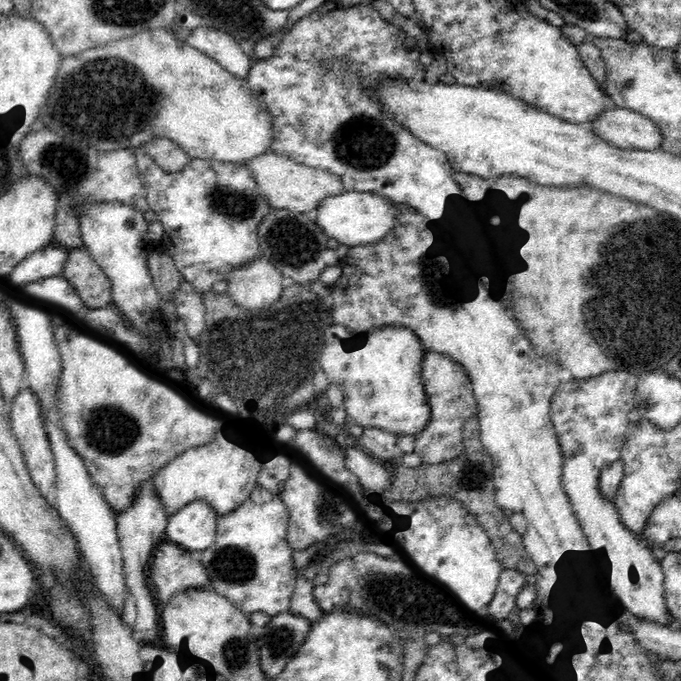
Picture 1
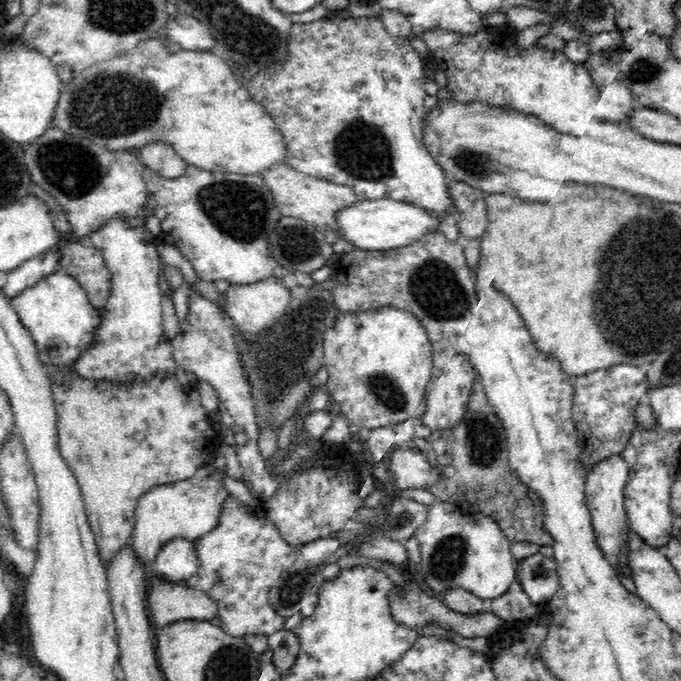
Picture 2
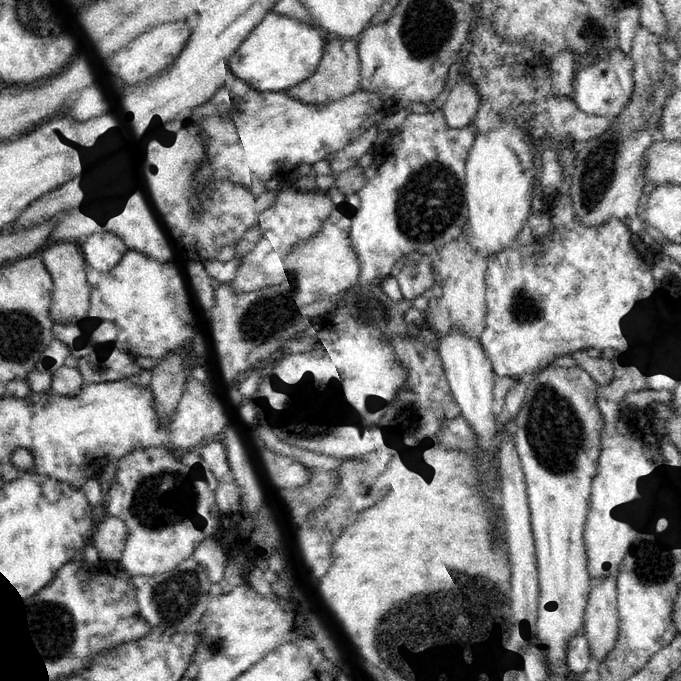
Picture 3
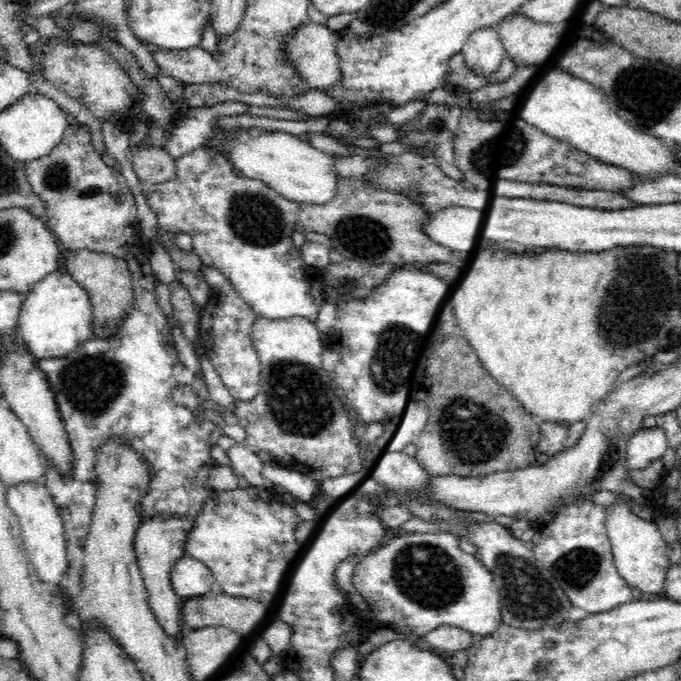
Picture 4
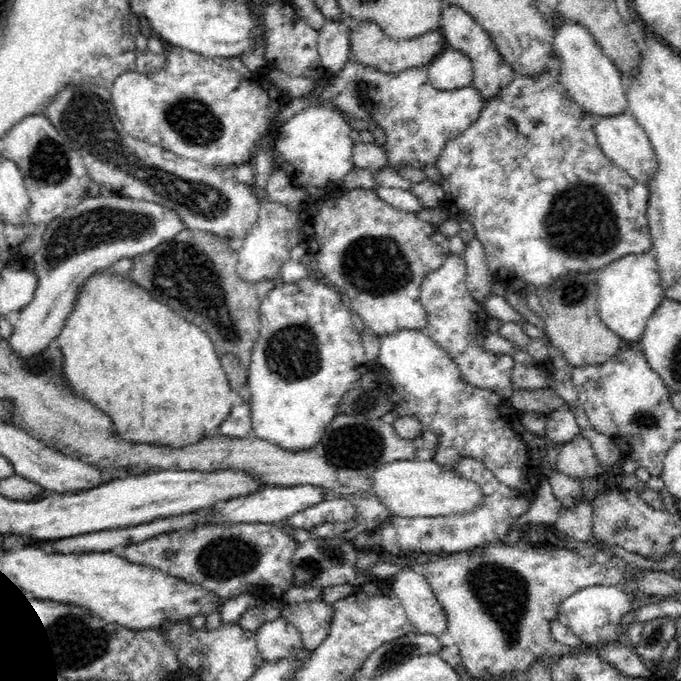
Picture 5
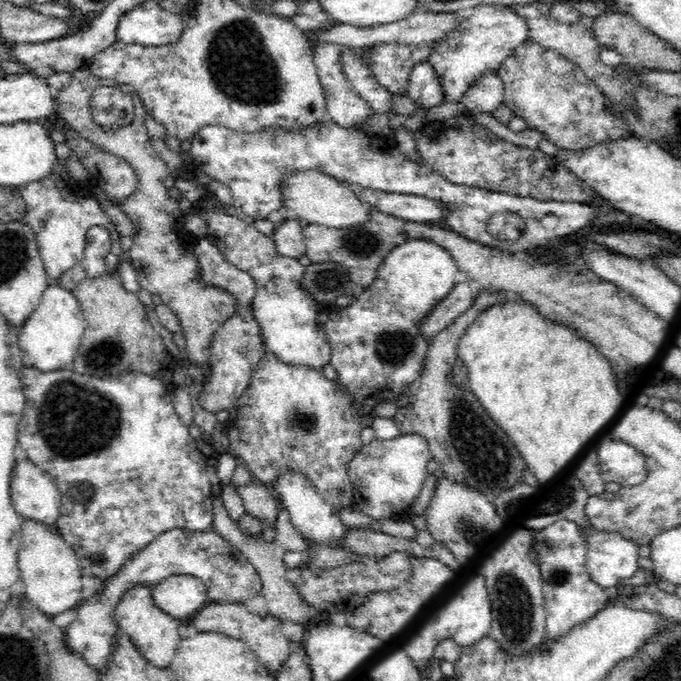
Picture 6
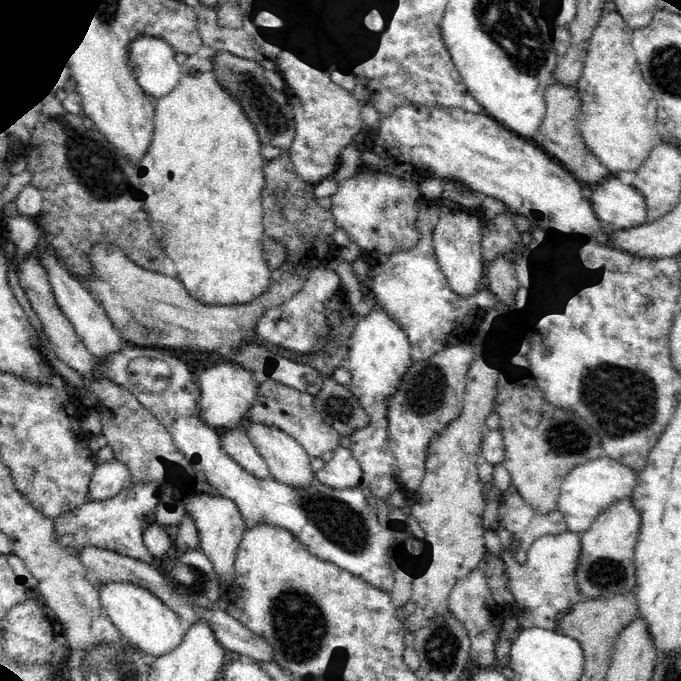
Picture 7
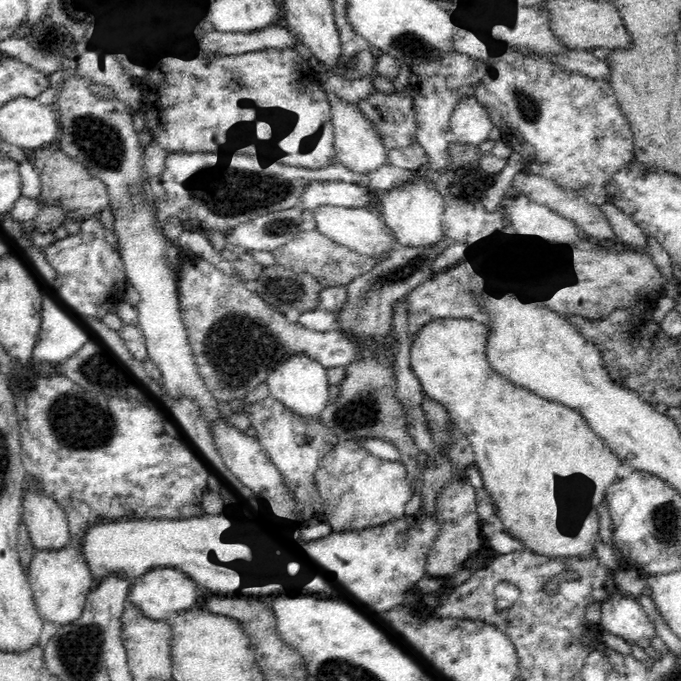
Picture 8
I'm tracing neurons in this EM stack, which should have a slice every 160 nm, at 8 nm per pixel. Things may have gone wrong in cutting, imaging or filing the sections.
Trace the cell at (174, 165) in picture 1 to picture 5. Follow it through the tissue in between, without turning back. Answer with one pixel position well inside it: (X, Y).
(577, 459)

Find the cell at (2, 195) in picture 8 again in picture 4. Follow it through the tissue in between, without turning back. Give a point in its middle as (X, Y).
(31, 128)

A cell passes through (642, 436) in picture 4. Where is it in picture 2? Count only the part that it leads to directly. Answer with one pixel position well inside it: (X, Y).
(672, 405)

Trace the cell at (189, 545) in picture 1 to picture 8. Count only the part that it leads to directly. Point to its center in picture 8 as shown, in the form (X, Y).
(161, 592)

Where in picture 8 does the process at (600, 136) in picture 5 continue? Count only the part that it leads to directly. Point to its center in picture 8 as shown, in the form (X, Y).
(47, 521)

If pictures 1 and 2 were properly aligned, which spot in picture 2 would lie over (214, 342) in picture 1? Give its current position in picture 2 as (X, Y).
(221, 336)

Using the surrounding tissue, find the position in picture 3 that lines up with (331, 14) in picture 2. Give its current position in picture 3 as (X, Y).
(652, 237)

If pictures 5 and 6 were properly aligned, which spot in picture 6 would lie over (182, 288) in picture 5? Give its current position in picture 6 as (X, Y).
(493, 435)

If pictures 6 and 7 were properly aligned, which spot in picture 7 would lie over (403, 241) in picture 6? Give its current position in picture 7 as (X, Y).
(241, 408)

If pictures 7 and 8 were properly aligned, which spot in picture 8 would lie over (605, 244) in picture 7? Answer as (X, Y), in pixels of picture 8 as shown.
(167, 543)

